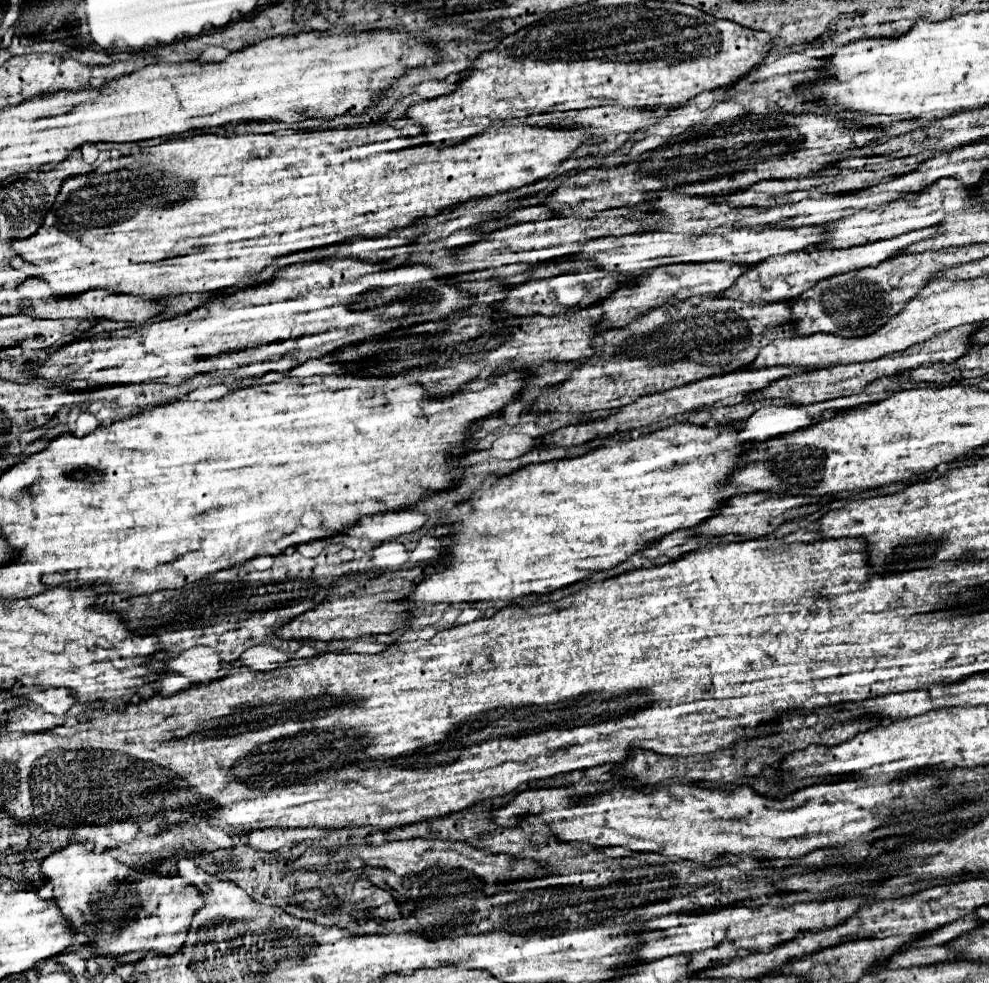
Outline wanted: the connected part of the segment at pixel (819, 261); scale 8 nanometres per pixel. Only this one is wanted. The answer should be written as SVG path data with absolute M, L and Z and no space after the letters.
M921 229L921 231L913 231L913 233L905 233L901 237L889 239L889 241L877 241L877 243L869 243L869 245L859 245L859 247L849 247L849 249L813 249L813 251L793 251L793 253L785 253L781 257L771 257L769 261L763 261L759 265L755 265L751 271L747 271L741 279L737 279L737 283L727 289L725 293L721 293L721 297L727 299L739 299L739 301L753 301L753 299L765 299L771 303L777 301L787 301L787 299L797 299L803 291L807 291L809 287L813 287L815 283L829 279L833 275L841 275L841 273L849 273L849 271L857 271L857 269L865 269L865 267L875 267L879 263L883 263L885 259L897 257L901 255L905 247L929 239L931 233L935 233L933 229Z

